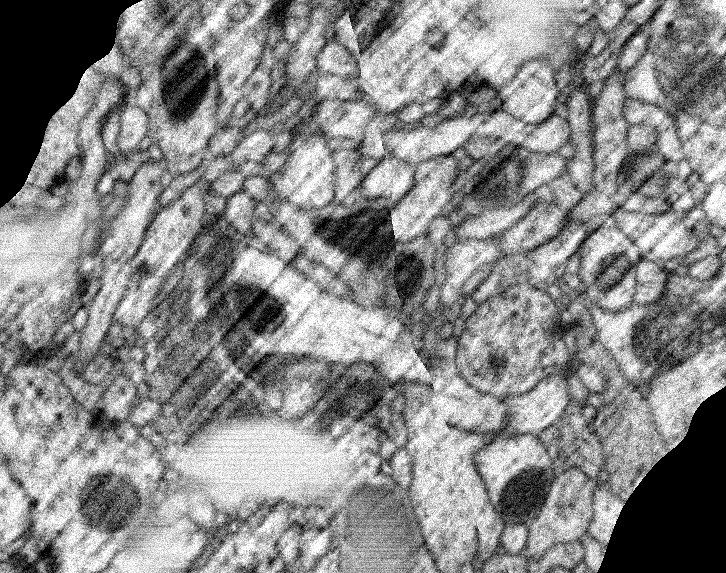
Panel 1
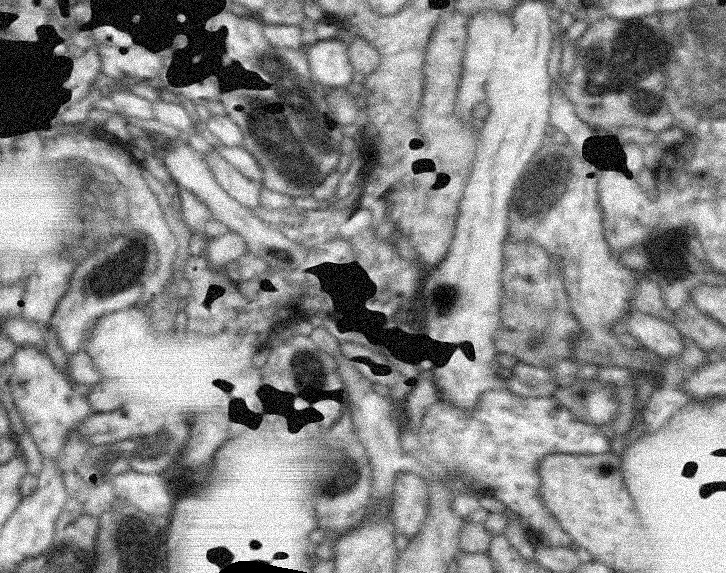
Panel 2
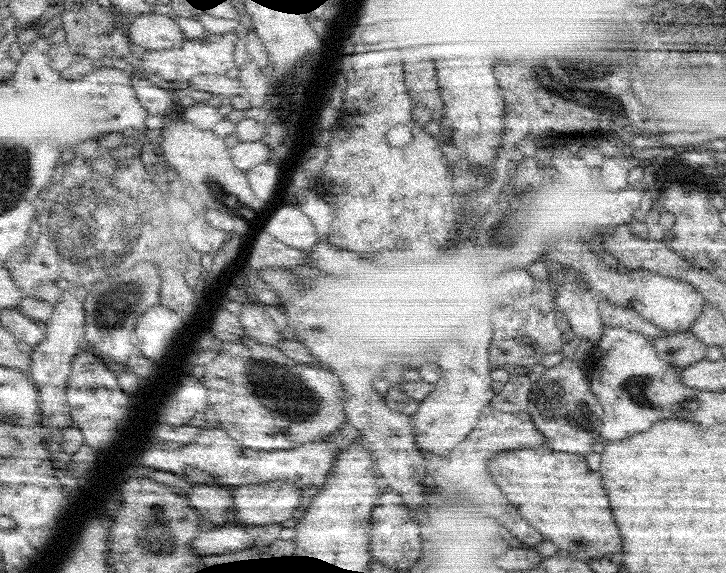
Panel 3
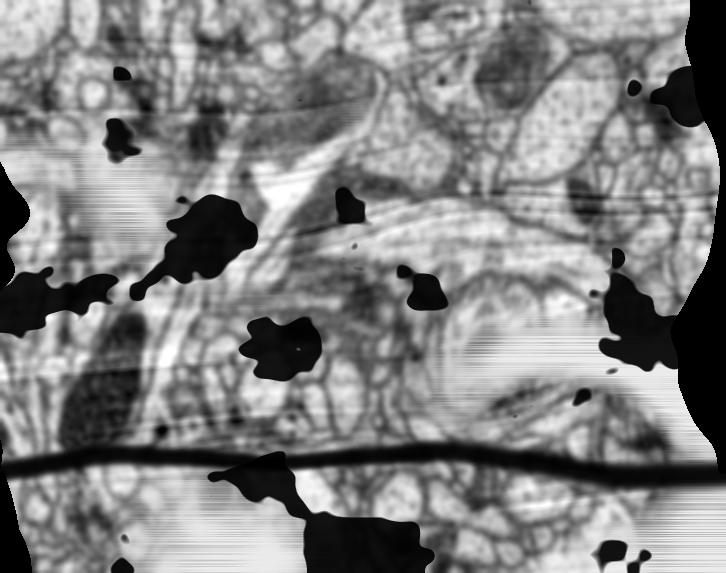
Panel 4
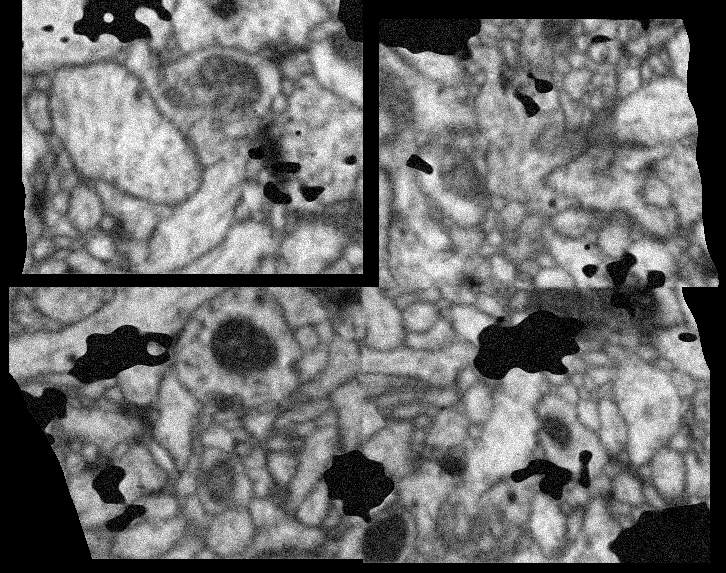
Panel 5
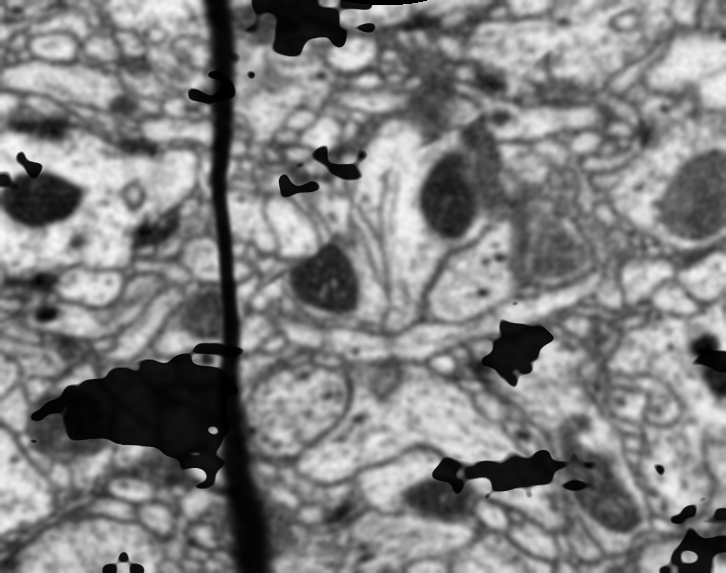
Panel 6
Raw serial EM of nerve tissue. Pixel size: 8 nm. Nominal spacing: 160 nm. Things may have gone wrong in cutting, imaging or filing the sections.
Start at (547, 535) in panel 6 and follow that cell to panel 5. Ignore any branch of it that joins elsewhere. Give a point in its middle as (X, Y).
(85, 210)

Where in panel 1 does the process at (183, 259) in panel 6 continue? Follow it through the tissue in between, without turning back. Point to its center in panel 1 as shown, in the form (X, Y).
(429, 197)

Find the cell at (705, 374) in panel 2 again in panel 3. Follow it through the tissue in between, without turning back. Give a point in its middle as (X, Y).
(715, 377)

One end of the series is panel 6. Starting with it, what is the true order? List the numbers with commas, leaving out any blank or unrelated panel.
6, 1, 4, 5, 3, 2

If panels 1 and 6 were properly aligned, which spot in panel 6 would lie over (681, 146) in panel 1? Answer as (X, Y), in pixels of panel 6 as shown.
(21, 429)

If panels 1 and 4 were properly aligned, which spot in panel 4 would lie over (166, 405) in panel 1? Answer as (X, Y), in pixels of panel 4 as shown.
(267, 99)

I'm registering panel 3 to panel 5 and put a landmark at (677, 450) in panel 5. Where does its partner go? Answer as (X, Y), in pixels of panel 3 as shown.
(162, 26)

